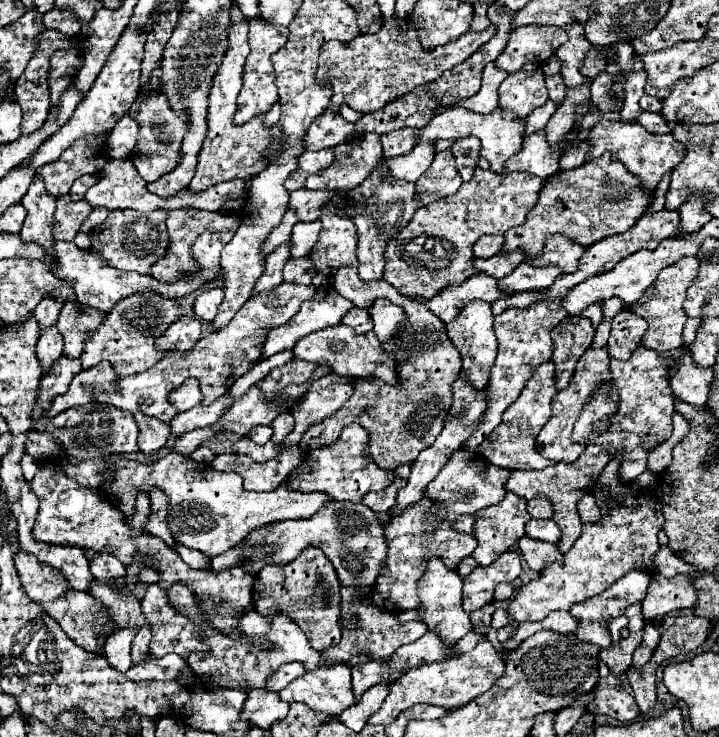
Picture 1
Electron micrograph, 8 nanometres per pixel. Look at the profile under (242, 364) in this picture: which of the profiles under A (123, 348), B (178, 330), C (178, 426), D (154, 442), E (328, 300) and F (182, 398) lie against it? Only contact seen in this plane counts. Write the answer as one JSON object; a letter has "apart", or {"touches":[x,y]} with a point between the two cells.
{"A":{"touches":[146,369]},"B":{"touches":[185,349]},"C":{"touches":[215,400]},"D":{"touches":[151,415]},"E":{"touches":[287,321]},"F":{"touches":[180,385]}}

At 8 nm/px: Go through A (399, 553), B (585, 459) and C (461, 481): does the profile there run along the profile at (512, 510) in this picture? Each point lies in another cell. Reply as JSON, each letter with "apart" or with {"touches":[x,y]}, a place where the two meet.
{"A":{"touches":[476,542]},"B":{"touches":[517,494]},"C":{"touches":[492,505]}}

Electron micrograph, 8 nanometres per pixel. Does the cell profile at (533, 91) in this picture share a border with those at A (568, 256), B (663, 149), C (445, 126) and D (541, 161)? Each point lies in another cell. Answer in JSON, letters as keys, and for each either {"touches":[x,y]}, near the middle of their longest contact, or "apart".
{"A":"apart","B":"apart","C":{"touches":[508,114]},"D":"apart"}

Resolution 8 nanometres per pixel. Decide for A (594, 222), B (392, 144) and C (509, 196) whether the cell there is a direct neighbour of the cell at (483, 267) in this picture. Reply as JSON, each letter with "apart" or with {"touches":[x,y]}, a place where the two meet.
{"A":{"touches":[514,251]},"B":"apart","C":{"touches":[473,266]}}

